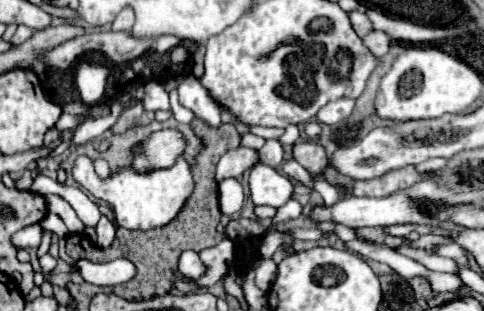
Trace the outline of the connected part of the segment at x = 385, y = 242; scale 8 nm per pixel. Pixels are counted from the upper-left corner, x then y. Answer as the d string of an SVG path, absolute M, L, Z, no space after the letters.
M373 226L373 228L355 228L355 236L363 240L365 244L373 244L379 248L397 248L405 238L391 236L385 232L385 226Z

